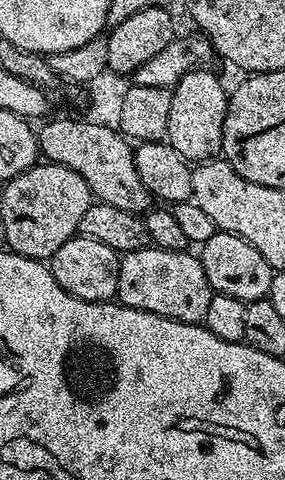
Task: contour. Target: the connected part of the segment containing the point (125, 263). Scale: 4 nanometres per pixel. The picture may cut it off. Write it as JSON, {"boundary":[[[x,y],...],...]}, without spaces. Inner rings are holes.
{"boundary":[[[154,245],[126,252],[119,260],[118,302],[173,321],[202,324],[213,292],[209,277],[205,277],[202,258],[191,254],[190,250],[170,251]]]}

